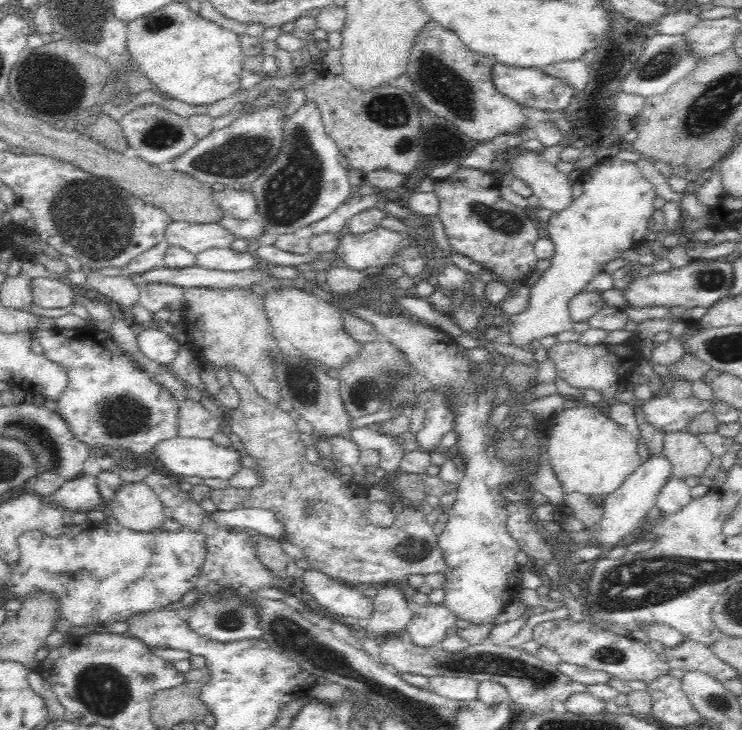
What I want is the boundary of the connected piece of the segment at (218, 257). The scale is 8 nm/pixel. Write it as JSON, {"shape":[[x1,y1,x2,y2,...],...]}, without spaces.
{"shape":[[209,248,195,254,195,265,210,270,224,272,238,272,240,270,252,270,259,262,253,252,236,251,230,248]]}

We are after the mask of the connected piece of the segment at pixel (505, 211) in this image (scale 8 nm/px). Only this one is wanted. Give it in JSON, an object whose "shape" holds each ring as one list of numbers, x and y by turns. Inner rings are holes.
{"shape":[[459,167,450,176,434,180,433,193,439,206,436,215,444,226,453,252,489,268,495,279,515,285,518,277,536,270,538,258,533,248,538,240,538,222,530,219,527,211,502,199,500,186,490,172]]}

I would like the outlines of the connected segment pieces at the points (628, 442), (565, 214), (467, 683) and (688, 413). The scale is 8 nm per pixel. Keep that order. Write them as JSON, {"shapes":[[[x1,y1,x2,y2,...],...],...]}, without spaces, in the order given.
{"shapes":[[[590,406,563,410,550,424,548,456,565,495,580,492,589,498,612,494,640,465,637,441,616,422]],[[610,156,597,164,590,165,588,180,580,185,582,192,577,197,573,197,566,208,553,212,543,224,548,229,548,238,552,241,554,249,554,254,549,258,550,267,538,273,534,281,528,285,529,299,526,308,512,315,508,321,507,333,510,336,510,345,520,350,529,350,547,336,556,336,564,330,573,330,574,322,569,313,572,297,584,291,598,274,605,272,604,268,610,262,622,258,624,252,639,248,645,242,648,224,655,211,654,200,657,194,654,186,635,164]],[[431,676,427,689,448,700,470,702,477,699,477,686,471,678,454,678,453,676]],[[679,378,674,381,674,388,668,397,664,397,662,392,652,396,654,398,649,399,643,408,646,422,665,434,685,432,692,416,711,411,714,400,695,398,692,384,690,380]]]}

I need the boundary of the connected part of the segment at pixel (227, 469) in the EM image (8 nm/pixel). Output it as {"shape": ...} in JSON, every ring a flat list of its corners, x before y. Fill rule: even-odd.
{"shape":[[176,435,174,438,167,438,160,441,153,448,154,460,174,476,197,476,198,478,223,478,229,480,242,465,238,459,242,454,237,446,231,447,216,446,211,439,186,438]]}

